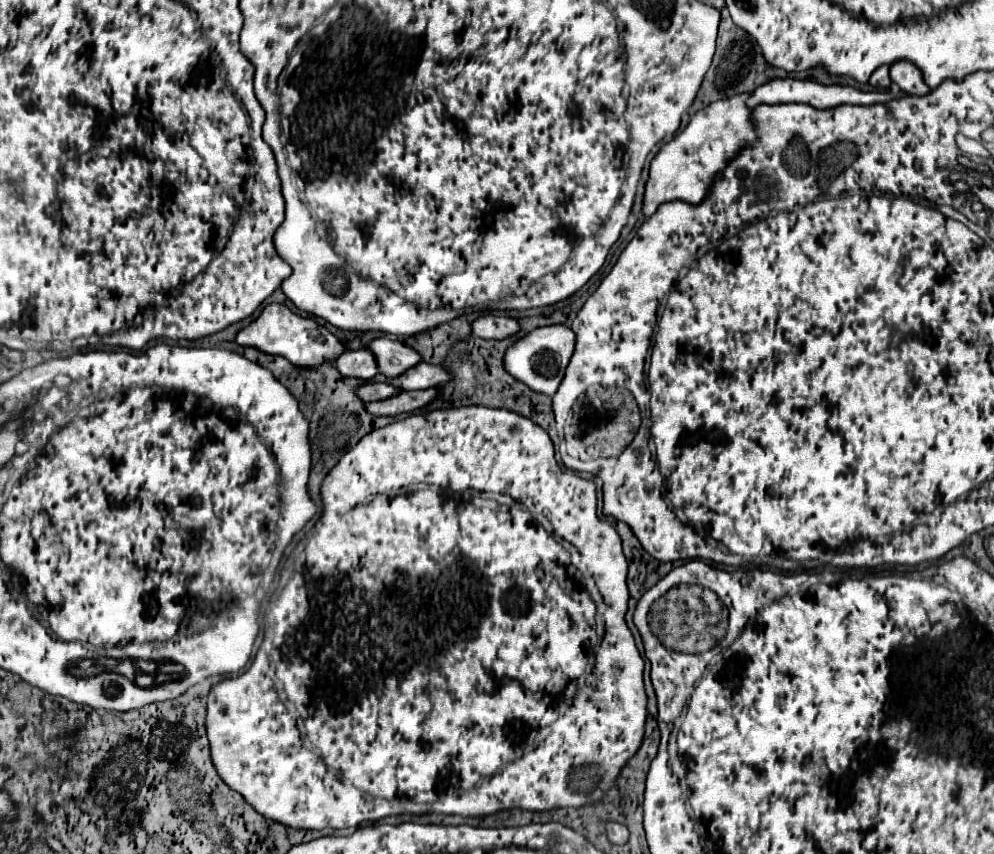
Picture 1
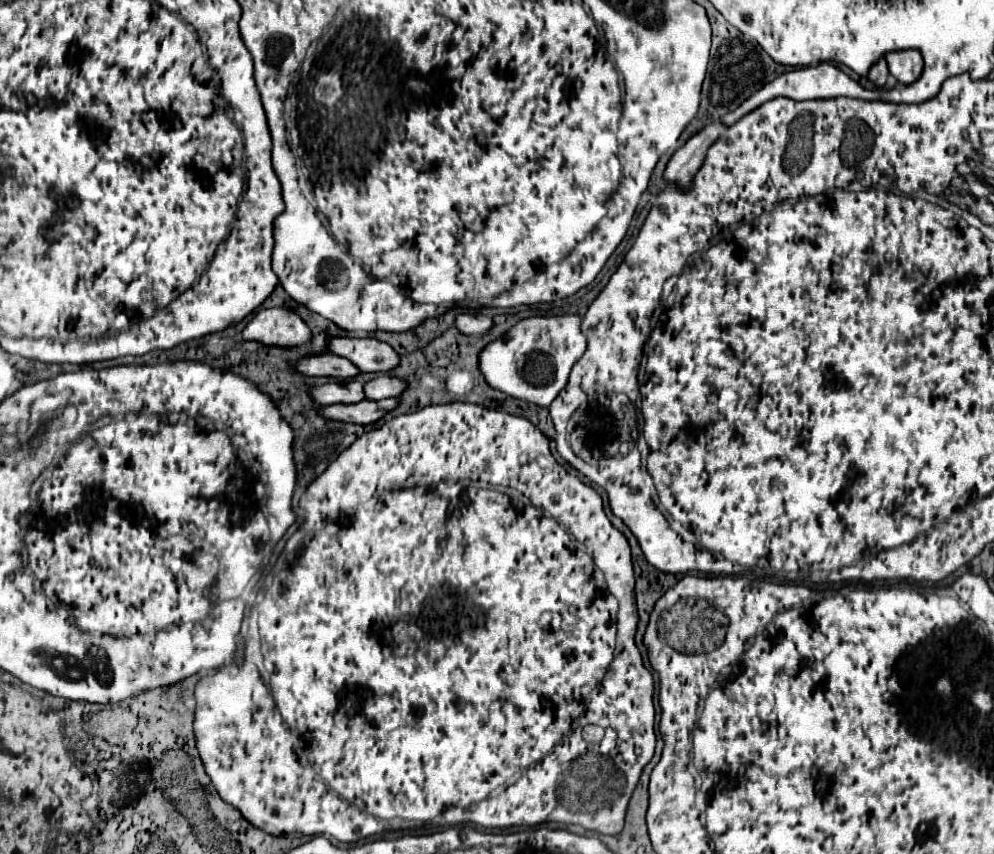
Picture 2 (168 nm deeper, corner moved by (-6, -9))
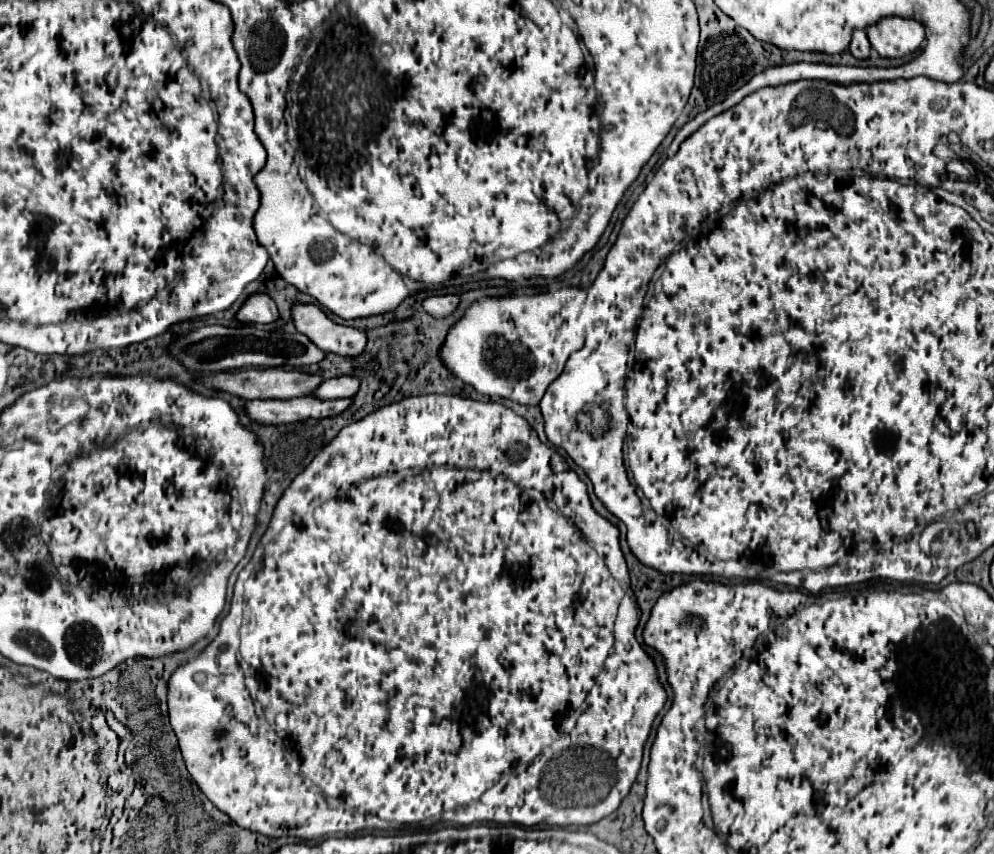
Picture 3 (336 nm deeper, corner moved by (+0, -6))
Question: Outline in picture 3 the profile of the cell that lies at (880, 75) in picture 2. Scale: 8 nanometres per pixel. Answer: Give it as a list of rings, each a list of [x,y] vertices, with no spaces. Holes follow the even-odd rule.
[[[854,31],[852,33],[852,43],[850,43],[850,53],[858,59],[868,59],[870,57],[870,43],[866,37],[866,31]]]

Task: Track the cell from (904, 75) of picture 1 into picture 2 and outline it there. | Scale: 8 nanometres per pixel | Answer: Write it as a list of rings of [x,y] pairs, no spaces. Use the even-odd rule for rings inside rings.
[[[902,50],[894,54],[886,54],[886,62],[888,62],[890,74],[902,84],[916,82],[924,70],[924,62],[918,50]]]

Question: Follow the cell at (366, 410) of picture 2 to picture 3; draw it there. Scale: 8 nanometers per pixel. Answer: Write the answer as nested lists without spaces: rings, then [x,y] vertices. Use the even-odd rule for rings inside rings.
[[[294,397],[294,399],[252,399],[244,401],[244,411],[250,419],[262,425],[294,423],[304,419],[324,419],[342,413],[350,407],[350,399],[322,401],[314,397]]]

